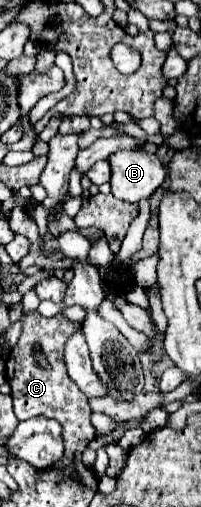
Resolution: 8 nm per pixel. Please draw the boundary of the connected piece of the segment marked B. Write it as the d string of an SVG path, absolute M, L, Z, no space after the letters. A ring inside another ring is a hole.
M120 150L114 152L108 158L110 166L112 166L112 194L124 202L134 202L138 204L142 198L150 198L166 180L166 166L162 164L162 160L156 154L146 154L146 152L136 152L136 150Z

